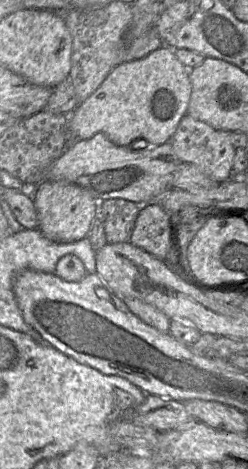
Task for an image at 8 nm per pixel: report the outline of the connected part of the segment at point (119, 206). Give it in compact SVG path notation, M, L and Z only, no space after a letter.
M122 198L98 202L107 242L110 244L130 242L140 211L137 203Z

